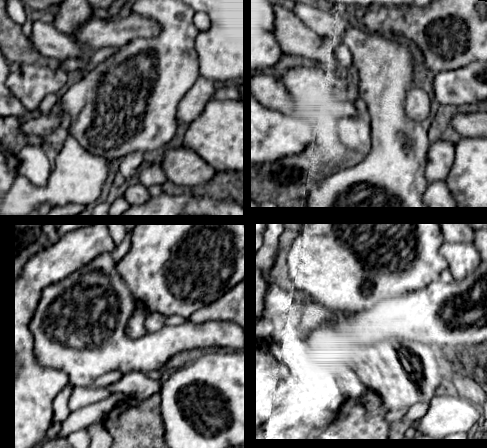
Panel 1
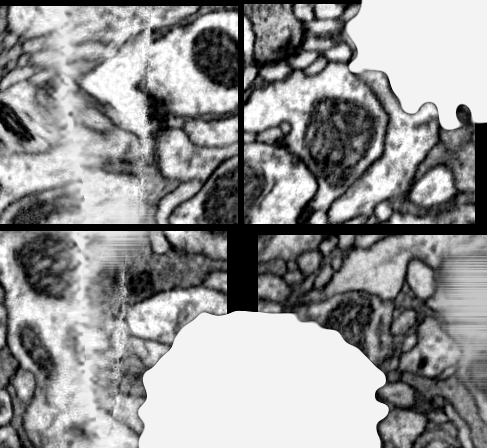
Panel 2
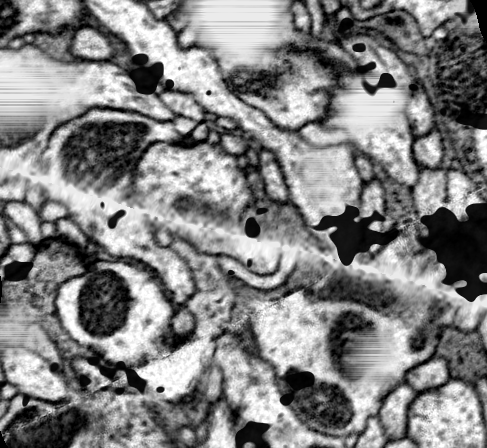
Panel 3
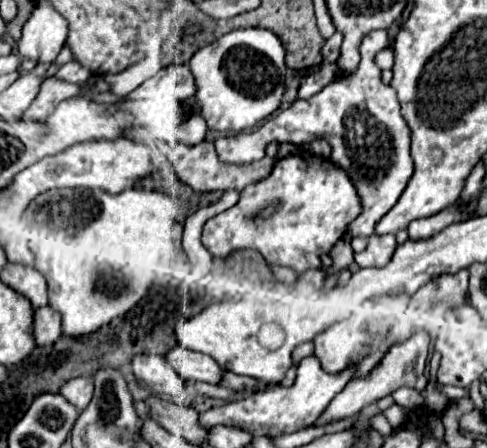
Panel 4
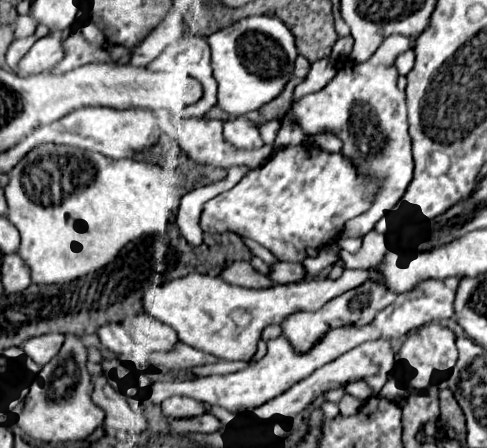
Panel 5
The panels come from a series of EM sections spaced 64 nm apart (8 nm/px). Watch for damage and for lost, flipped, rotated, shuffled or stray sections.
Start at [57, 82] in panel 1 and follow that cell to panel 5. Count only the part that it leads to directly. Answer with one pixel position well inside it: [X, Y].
[429, 356]

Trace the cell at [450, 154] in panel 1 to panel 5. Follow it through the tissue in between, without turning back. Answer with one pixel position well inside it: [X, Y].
[17, 278]

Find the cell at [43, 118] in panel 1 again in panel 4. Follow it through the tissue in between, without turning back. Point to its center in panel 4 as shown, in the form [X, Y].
[405, 367]

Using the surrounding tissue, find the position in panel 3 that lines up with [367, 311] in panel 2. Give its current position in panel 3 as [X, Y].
[244, 67]

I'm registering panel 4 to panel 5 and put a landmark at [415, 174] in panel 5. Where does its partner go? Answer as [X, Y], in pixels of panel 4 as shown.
[414, 168]

